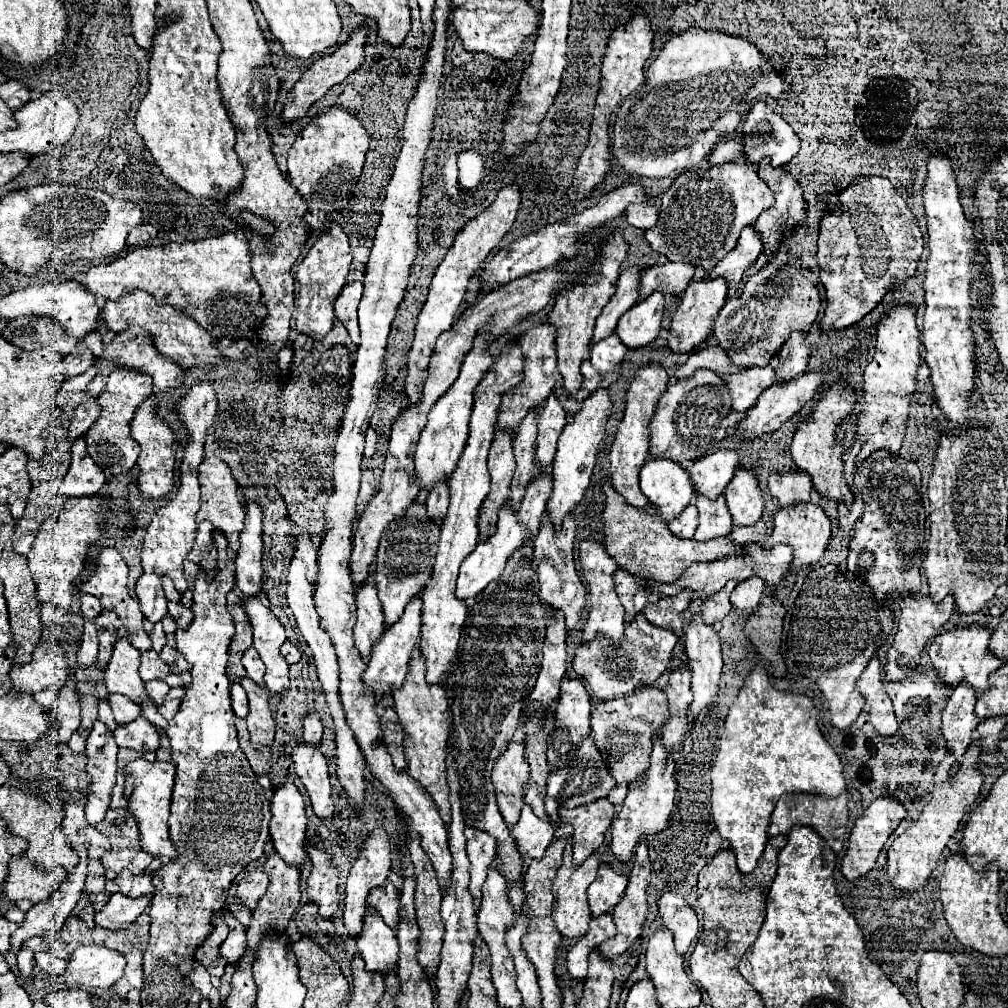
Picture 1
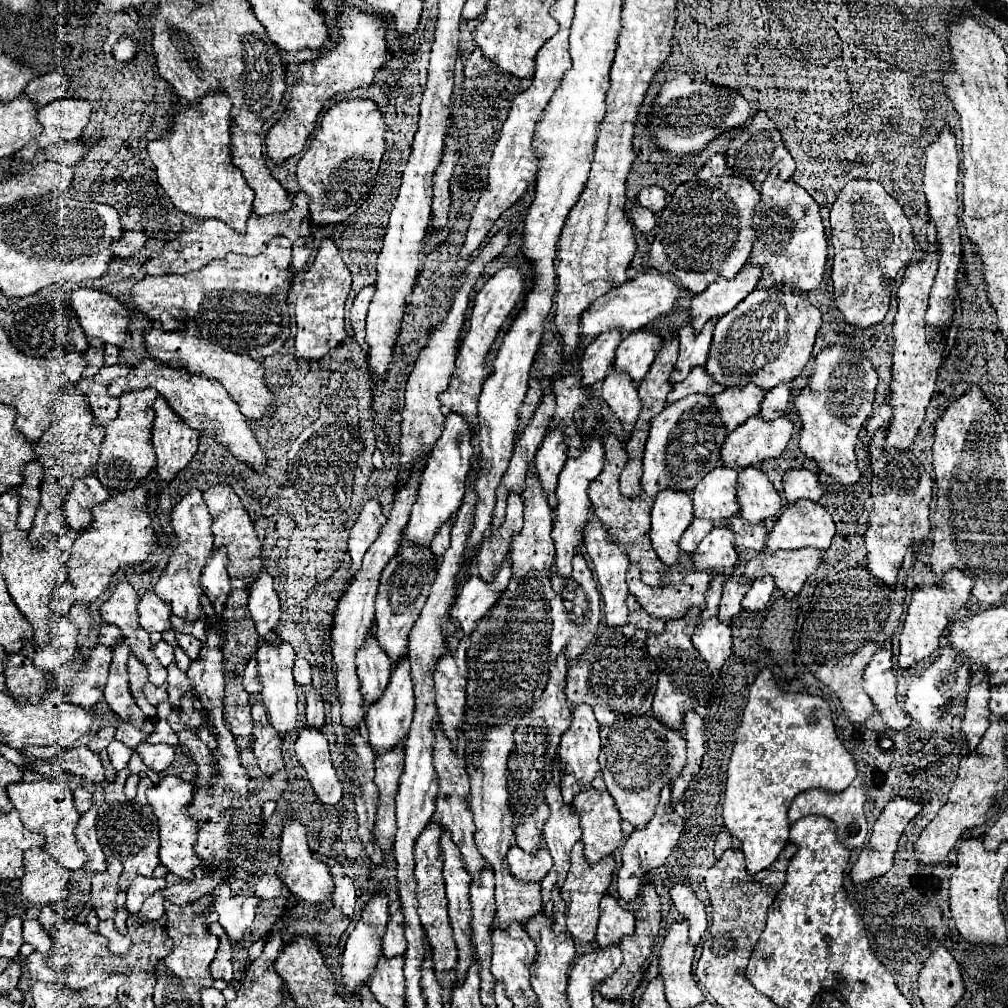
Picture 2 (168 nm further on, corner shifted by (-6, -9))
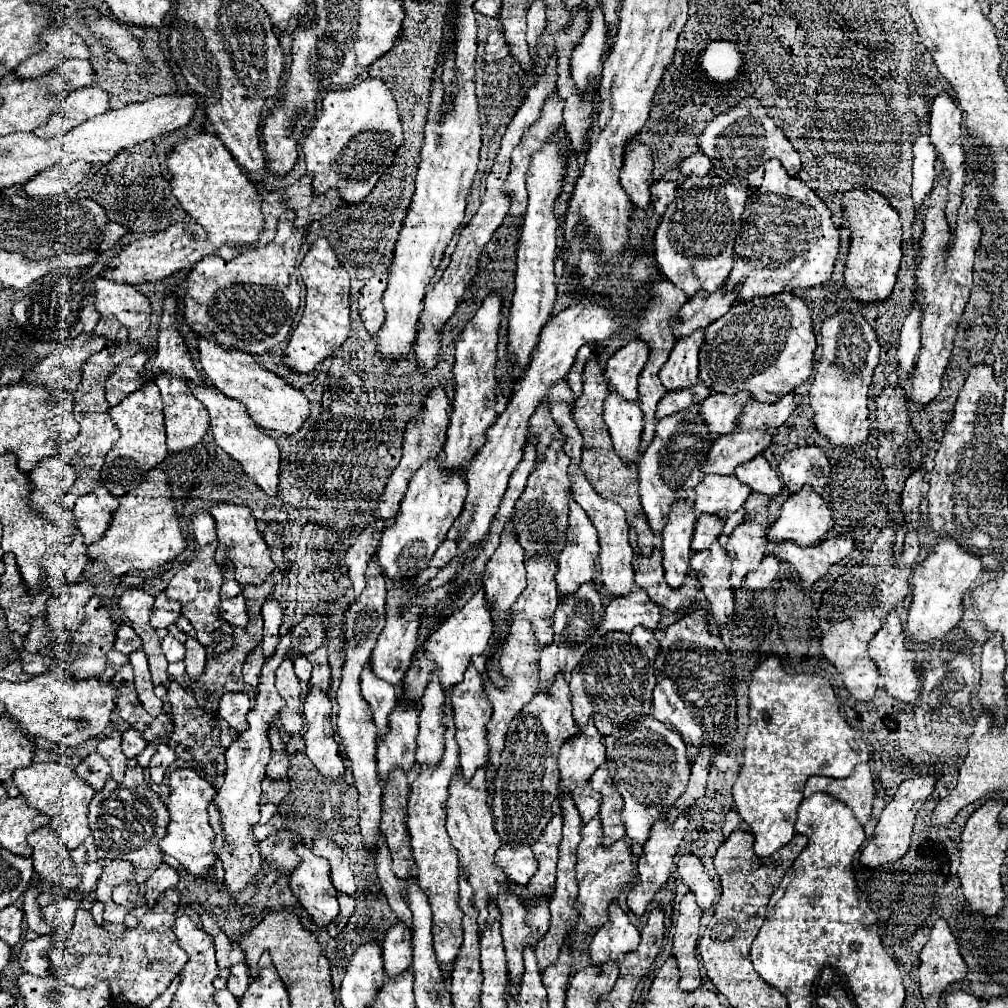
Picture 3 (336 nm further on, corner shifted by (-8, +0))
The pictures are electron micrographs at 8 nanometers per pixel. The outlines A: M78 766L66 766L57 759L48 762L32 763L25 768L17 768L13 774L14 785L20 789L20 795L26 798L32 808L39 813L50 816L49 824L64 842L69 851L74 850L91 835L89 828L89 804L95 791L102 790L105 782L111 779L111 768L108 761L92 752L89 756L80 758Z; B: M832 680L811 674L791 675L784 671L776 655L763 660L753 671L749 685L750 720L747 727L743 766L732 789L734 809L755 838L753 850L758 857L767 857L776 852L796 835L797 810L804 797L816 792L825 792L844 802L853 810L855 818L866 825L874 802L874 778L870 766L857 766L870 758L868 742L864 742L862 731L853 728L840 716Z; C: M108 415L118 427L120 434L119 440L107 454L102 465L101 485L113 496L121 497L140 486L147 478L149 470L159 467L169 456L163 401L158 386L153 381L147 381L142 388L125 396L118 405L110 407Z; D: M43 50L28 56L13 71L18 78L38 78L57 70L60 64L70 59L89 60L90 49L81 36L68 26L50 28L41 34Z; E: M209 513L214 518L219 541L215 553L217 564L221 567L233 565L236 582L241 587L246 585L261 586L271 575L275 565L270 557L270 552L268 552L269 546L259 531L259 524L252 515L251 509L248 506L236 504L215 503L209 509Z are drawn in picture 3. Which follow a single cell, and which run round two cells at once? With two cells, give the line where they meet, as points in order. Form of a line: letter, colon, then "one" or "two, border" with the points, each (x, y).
A: two, border (74, 766), (75, 773), (95, 790)
B: two, border (856, 766), (844, 777), (813, 774), (804, 783), (802, 793), (805, 796)
C: one
D: one
E: one

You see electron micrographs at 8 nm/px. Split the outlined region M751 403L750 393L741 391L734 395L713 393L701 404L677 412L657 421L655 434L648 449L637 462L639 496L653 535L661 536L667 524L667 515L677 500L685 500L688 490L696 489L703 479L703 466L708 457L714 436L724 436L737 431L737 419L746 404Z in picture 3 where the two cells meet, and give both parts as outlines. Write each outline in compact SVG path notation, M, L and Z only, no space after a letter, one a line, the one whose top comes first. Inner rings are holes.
M741 391L734 395L713 393L698 405L702 422L713 436L724 436L737 431L737 419L746 404L751 403L750 393Z
M696 406L657 421L652 442L648 445L648 449L641 453L641 458L637 462L639 496L653 535L661 536L663 527L667 524L667 515L670 515L672 504L677 500L686 501L688 490L696 489L698 483L703 479L703 466L706 462L706 457L708 457L708 450L712 446L713 439L714 436L710 434L706 423L702 422Z

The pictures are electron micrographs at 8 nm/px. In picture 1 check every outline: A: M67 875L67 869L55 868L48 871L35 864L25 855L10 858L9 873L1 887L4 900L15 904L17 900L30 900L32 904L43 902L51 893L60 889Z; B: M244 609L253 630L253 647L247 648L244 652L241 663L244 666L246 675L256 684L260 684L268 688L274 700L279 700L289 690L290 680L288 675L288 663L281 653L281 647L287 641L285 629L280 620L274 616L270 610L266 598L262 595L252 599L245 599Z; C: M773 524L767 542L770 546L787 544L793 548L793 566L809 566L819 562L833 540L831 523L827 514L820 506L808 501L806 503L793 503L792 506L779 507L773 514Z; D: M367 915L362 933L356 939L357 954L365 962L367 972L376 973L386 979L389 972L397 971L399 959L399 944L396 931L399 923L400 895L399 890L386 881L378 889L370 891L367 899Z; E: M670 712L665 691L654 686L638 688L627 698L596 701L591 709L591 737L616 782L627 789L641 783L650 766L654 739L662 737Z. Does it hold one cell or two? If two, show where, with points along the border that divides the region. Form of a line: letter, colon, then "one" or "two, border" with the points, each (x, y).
A: one
B: two, border (253, 646), (264, 666), (262, 674), (263, 684)
C: one
D: two, border (368, 908), (371, 908), (389, 927), (394, 929)
E: one

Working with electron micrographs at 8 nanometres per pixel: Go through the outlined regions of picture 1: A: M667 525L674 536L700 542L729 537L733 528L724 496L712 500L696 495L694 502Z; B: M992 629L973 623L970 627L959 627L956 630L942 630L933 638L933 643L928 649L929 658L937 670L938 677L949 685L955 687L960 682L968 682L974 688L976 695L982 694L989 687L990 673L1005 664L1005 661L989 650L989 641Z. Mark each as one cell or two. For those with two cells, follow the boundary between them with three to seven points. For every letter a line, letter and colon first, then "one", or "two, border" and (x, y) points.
A: two, border (694, 502), (698, 512), (698, 523), (693, 533), (693, 538)
B: one

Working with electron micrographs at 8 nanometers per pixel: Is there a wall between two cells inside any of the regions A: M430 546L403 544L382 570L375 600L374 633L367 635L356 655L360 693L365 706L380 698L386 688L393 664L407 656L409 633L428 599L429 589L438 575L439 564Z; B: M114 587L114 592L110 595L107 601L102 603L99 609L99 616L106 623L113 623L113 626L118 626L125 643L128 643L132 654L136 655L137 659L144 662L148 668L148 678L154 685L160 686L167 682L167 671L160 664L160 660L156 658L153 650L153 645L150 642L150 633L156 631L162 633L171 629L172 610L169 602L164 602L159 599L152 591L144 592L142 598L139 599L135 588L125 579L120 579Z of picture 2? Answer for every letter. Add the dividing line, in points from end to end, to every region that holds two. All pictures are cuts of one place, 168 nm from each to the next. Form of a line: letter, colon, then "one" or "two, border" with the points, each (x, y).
A: two, border (374, 633), (379, 646), (393, 663)
B: two, border (139, 599), (136, 604), (138, 622), (149, 634)

